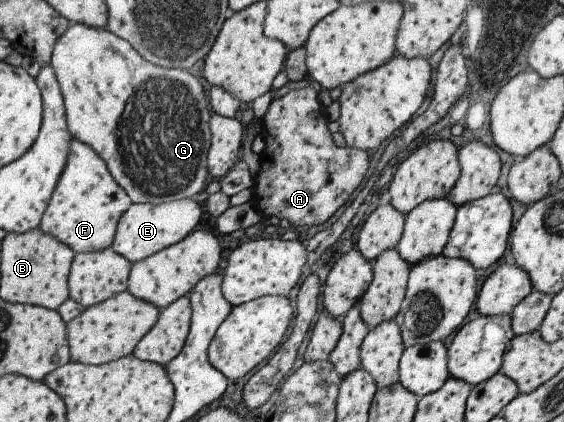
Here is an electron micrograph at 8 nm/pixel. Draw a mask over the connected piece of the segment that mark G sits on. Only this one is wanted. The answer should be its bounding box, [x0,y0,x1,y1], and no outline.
[50,23,212,204]

